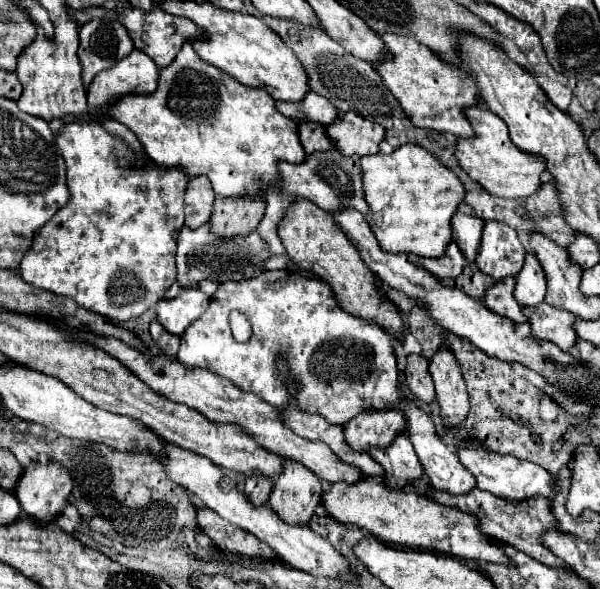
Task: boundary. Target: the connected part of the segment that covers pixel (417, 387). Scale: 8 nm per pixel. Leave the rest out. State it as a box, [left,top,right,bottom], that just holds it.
[404,355,434,403]

